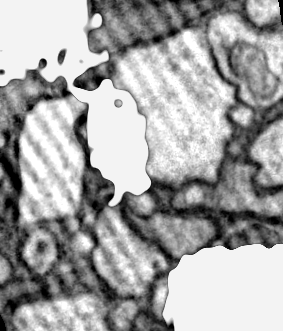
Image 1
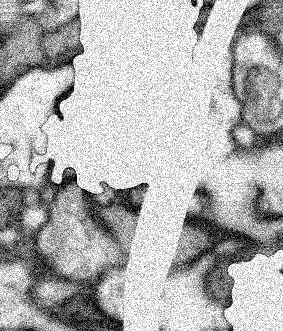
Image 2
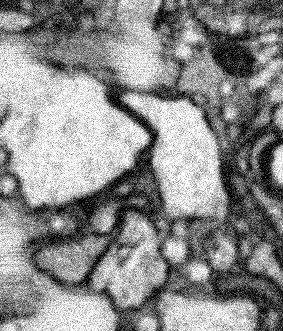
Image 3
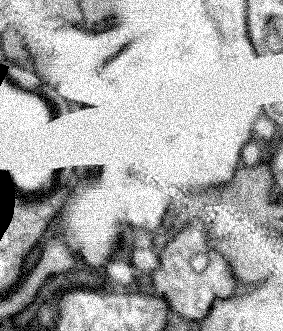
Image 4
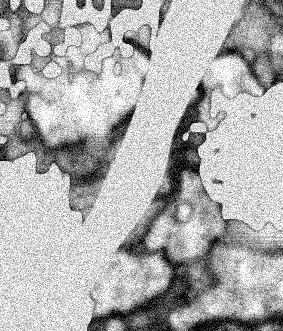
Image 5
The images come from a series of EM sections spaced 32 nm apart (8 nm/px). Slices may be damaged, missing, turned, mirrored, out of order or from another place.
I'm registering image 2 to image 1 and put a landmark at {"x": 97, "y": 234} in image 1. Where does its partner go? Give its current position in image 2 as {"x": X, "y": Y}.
{"x": 52, "y": 211}

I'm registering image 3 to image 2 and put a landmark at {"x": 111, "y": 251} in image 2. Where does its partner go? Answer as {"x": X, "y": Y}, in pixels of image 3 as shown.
{"x": 101, "y": 281}

